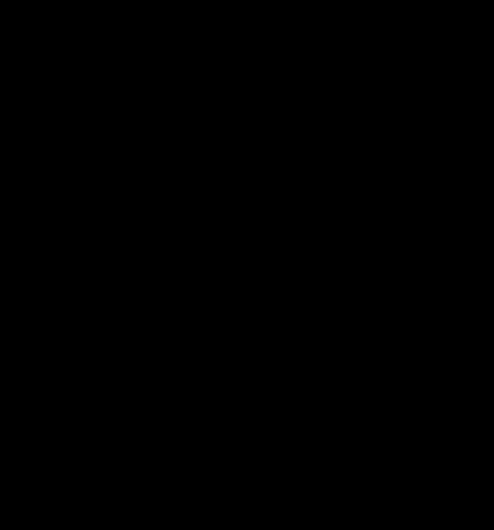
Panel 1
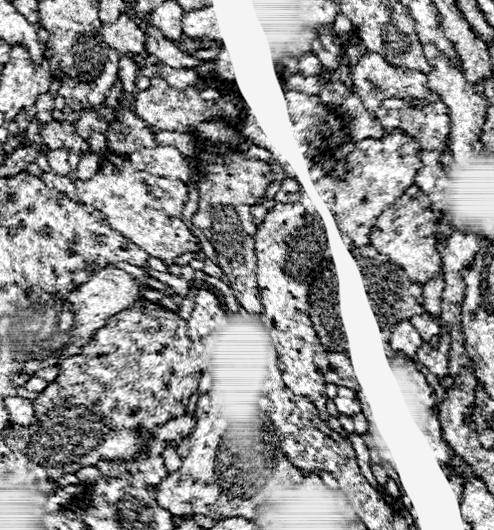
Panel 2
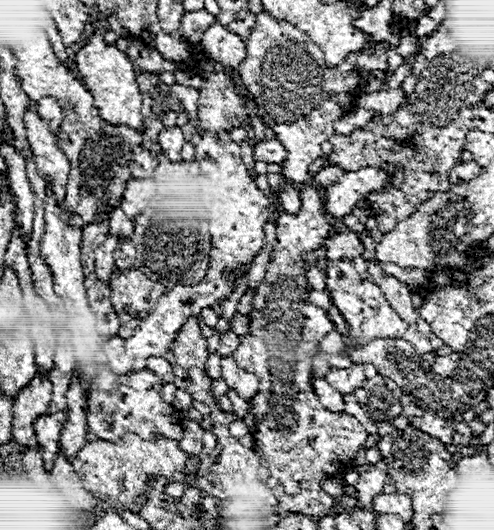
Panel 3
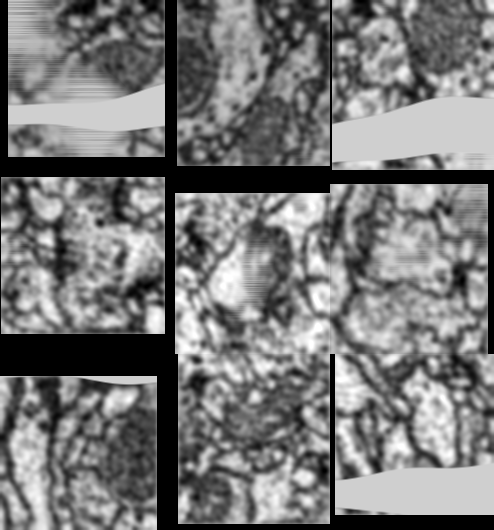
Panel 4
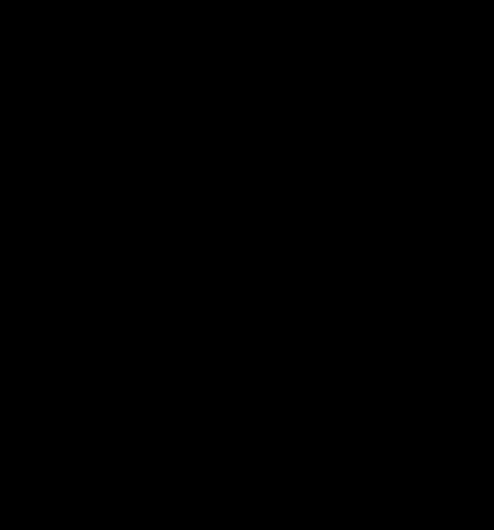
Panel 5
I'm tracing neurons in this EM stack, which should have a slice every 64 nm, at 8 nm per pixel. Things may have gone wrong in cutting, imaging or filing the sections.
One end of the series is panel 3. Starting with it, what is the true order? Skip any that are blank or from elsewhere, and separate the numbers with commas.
3, 4, 2

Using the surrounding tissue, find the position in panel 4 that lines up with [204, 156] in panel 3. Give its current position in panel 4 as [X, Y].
[220, 2]

